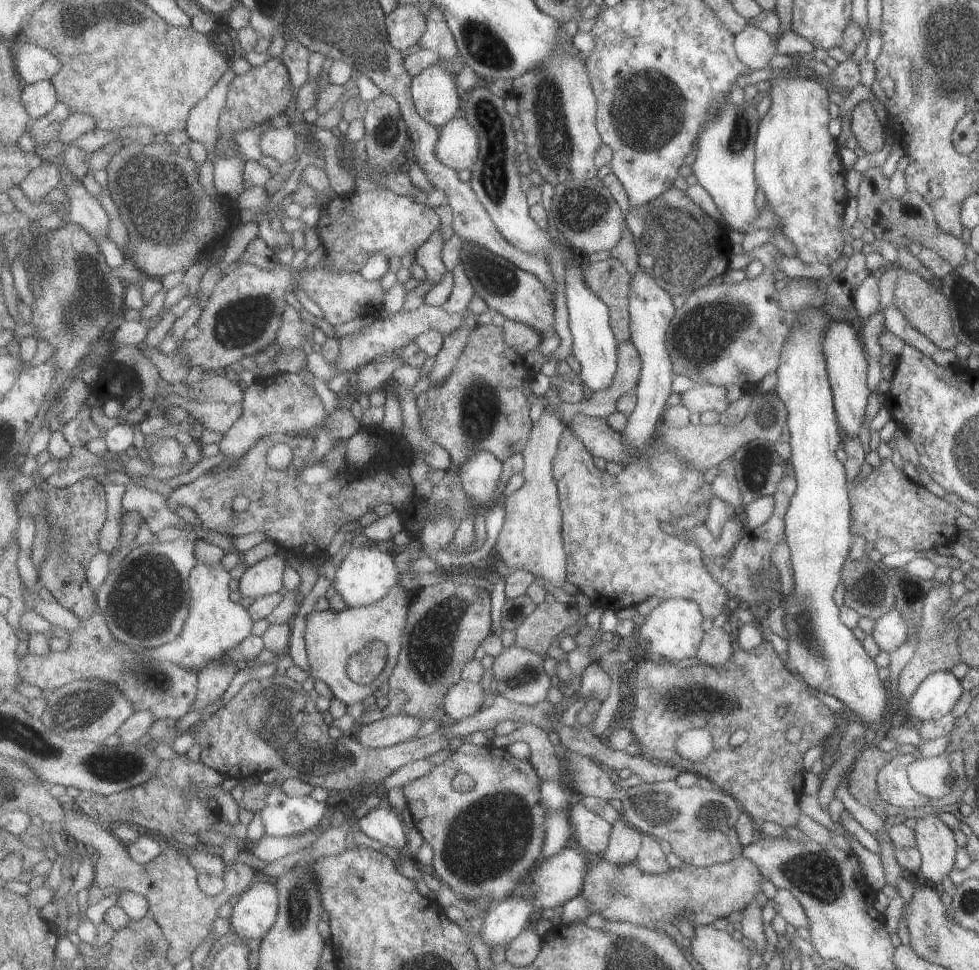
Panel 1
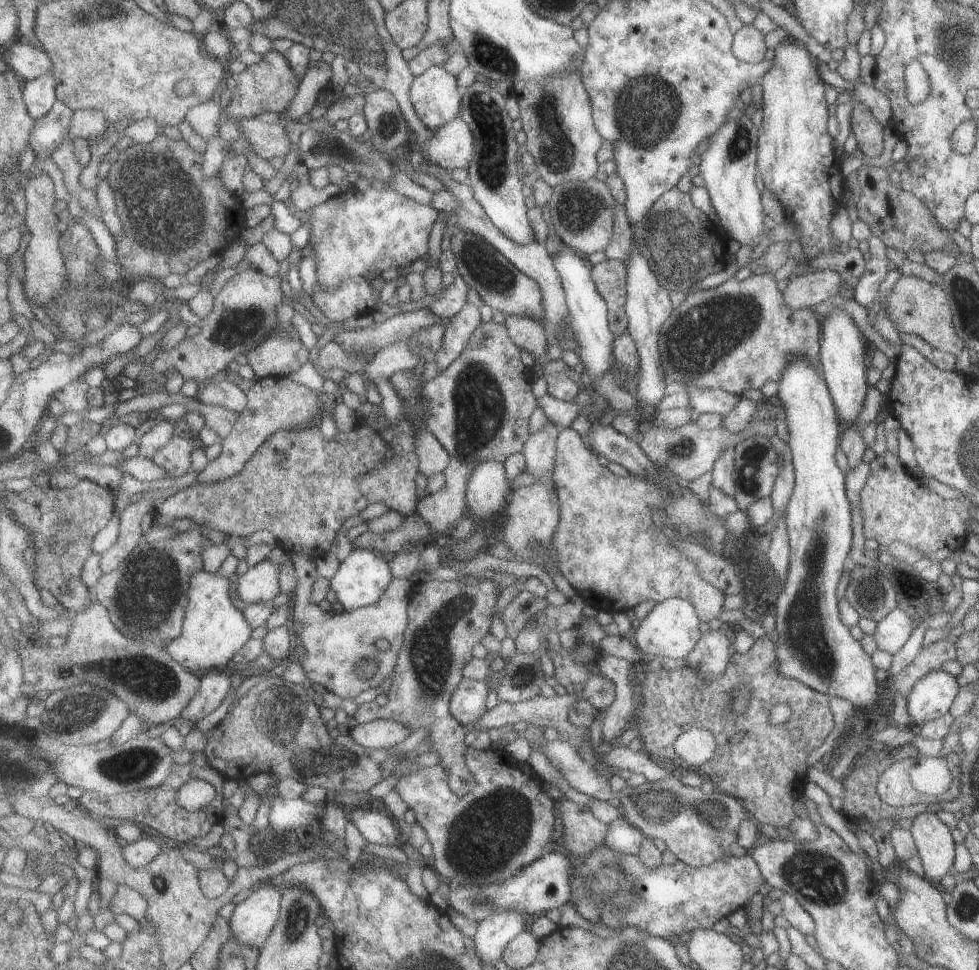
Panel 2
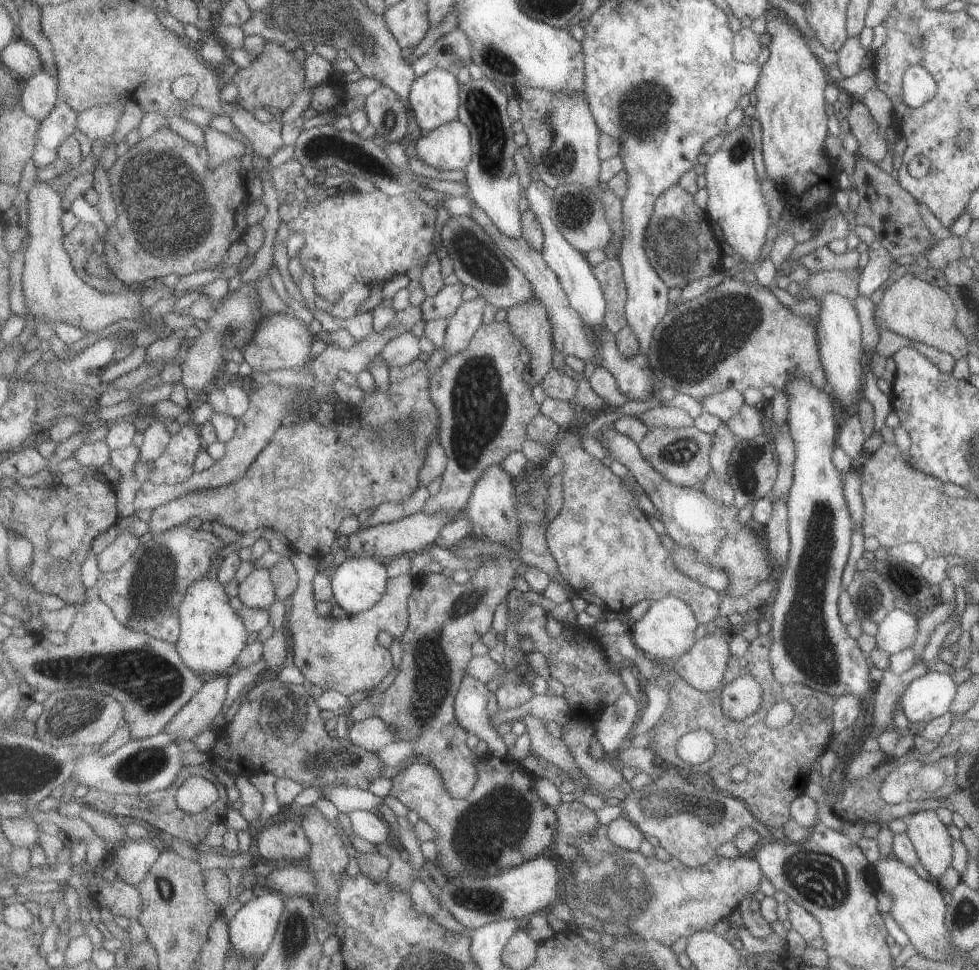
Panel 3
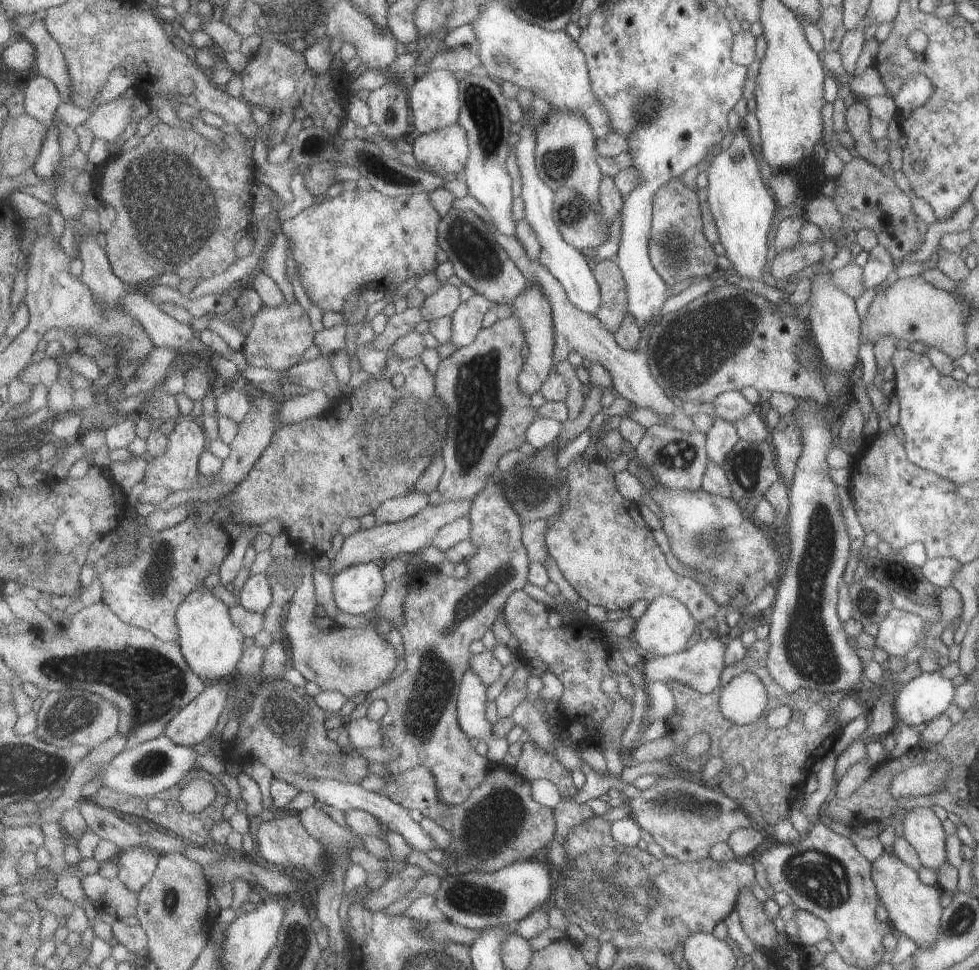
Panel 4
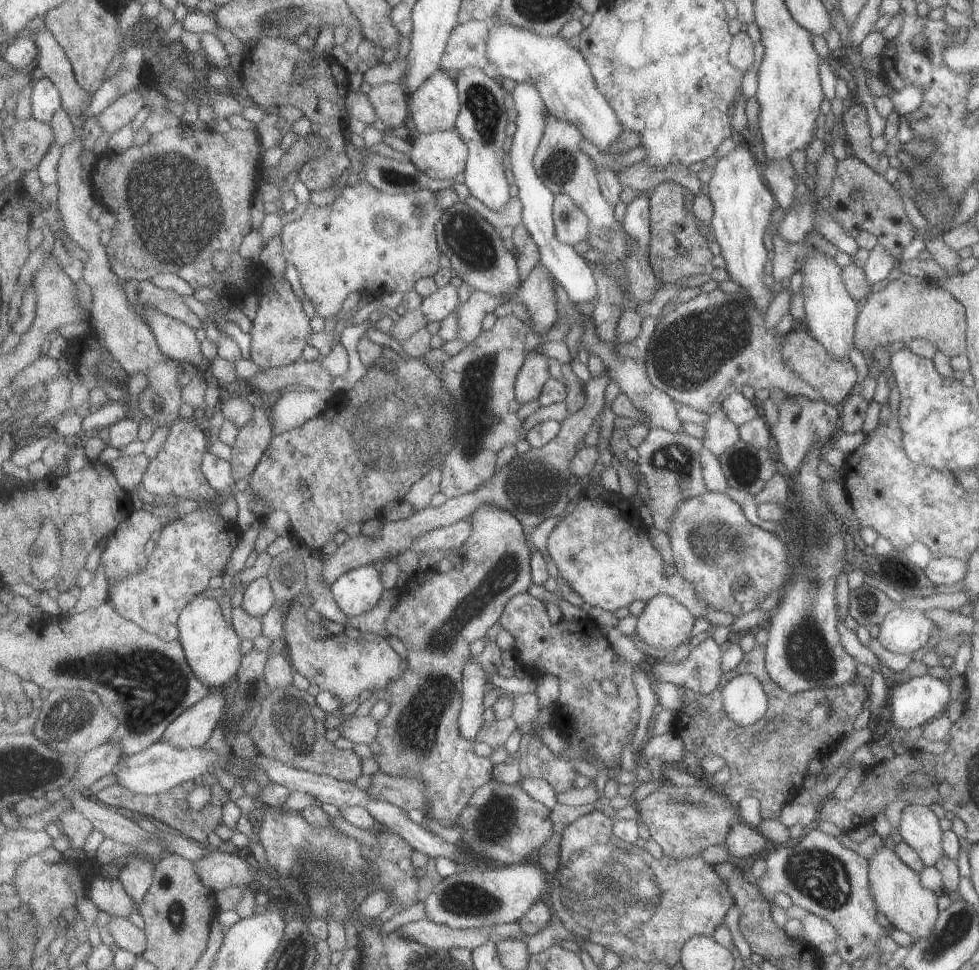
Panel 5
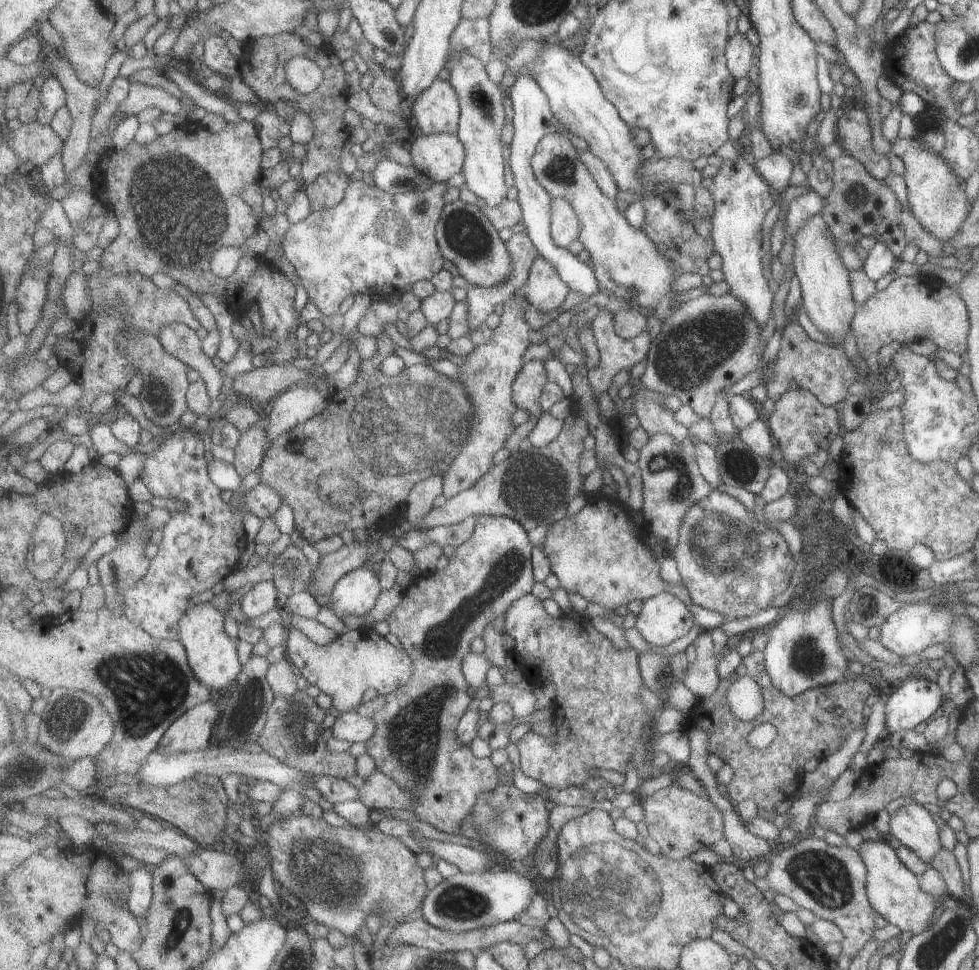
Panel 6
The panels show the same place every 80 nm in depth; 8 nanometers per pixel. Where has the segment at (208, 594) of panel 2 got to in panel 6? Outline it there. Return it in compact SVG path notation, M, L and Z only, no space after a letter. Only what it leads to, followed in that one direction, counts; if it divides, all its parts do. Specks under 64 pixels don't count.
M210 601L195 603L188 609L180 621L178 641L186 649L189 665L196 678L208 688L215 688L216 694L222 693L223 688L235 682L241 670L244 670L237 654L237 640L231 640L231 636L225 632L224 613Z

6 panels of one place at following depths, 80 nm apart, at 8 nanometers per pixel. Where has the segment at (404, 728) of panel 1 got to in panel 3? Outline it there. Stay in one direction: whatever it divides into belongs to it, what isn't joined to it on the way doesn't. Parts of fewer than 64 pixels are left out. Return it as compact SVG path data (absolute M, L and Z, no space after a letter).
M367 717L350 722L349 736L352 744L376 753L396 740L396 731L381 717Z

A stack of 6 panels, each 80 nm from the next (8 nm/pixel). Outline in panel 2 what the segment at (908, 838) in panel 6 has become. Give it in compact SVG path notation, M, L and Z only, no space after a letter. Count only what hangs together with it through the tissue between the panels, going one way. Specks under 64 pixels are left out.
M921 813L912 818L911 827L908 830L911 833L916 854L919 857L923 869L924 878L930 883L935 884L944 874L951 872L954 859L954 842L952 832L949 828L939 821L935 813Z

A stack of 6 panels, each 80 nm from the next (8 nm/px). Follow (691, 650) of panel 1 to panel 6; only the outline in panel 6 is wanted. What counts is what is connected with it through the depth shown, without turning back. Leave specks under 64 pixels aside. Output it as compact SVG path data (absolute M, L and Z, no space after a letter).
M669 592L645 601L638 615L637 631L654 647L666 647L674 640L691 633L695 618L683 600Z

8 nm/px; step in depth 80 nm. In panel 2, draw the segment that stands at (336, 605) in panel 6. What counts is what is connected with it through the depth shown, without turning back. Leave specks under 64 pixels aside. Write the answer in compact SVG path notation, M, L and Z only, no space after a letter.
M369 549L352 550L330 579L332 598L339 600L345 611L360 609L379 602L394 579L390 560L389 556Z

